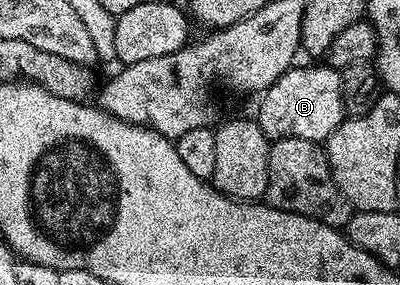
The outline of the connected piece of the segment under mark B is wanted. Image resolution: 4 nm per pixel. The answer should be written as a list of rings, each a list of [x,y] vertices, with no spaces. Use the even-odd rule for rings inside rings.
[[[292,66],[260,96],[255,118],[263,133],[271,141],[299,137],[321,143],[341,123],[345,106],[341,100],[341,73],[338,68]]]

